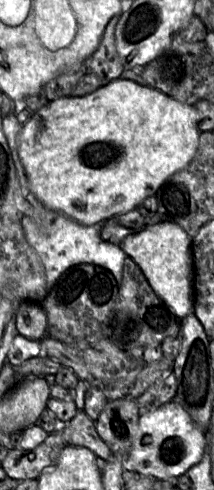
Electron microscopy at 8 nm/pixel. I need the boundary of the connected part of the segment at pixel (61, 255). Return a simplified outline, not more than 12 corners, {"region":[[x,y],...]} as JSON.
{"region":[[31,192],[26,240],[43,264],[48,293],[81,263],[106,268],[120,286],[133,229],[85,226],[48,209]]}

